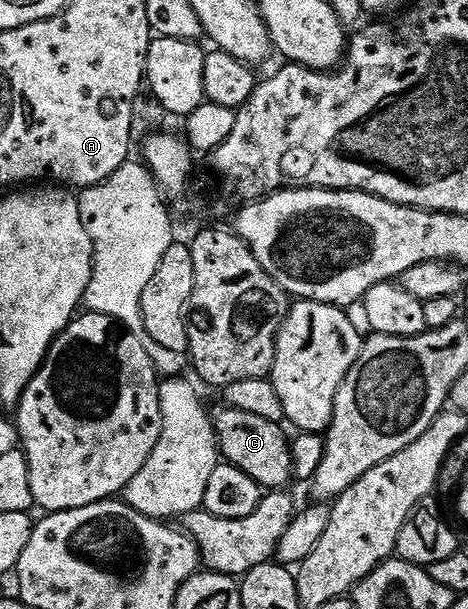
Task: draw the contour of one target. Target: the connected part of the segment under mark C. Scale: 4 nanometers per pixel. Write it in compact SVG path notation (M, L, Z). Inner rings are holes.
M229 407L221 416L216 416L215 430L220 454L224 462L243 469L262 489L288 488L293 474L293 452L290 440L285 440L282 424L263 421L255 413Z

